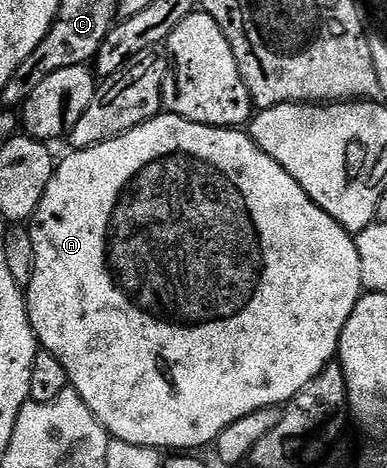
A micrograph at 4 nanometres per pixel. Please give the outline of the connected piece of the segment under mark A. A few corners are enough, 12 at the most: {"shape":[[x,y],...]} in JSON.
{"shape":[[161,112],[29,222],[40,347],[198,451],[336,361],[352,231]]}

